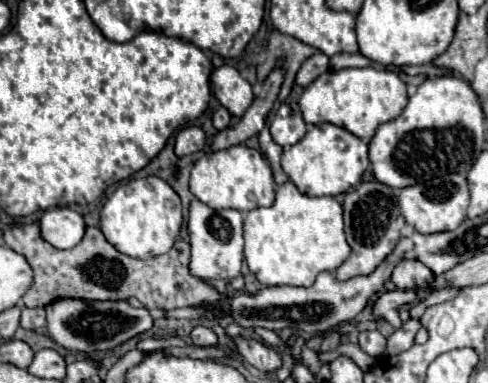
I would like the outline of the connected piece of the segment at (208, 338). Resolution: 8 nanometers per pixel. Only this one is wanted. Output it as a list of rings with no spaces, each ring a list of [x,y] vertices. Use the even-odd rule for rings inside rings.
[[[202,325],[194,327],[192,333],[190,333],[190,337],[192,337],[192,343],[194,343],[196,347],[214,347],[214,345],[218,343],[214,331],[208,329],[208,327],[202,327]]]

